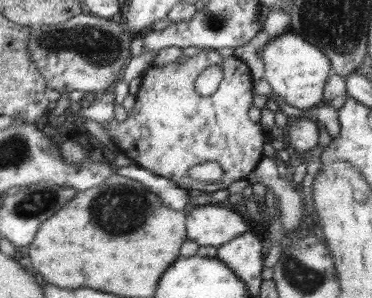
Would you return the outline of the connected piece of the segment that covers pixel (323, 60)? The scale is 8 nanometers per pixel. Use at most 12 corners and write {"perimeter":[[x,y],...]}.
{"perimeter":[[289,30],[259,49],[263,79],[299,110],[324,103],[330,59]]}

